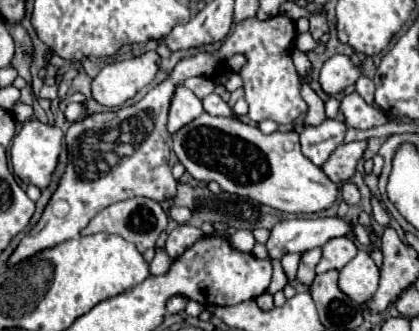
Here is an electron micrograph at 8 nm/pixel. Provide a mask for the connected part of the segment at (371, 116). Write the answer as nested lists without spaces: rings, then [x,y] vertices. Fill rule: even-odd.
[[[359,93],[345,95],[343,101],[341,101],[341,111],[343,111],[345,123],[349,127],[369,129],[369,127],[387,123],[387,115],[379,107],[367,105]]]

